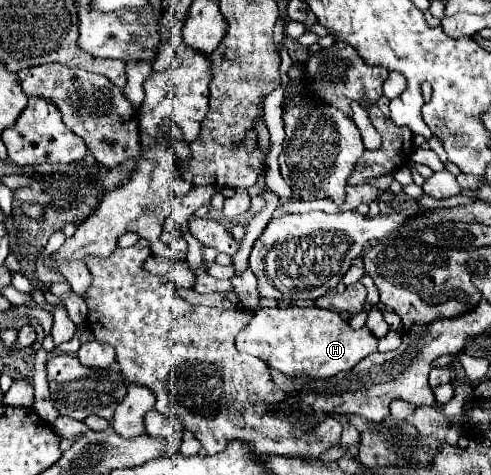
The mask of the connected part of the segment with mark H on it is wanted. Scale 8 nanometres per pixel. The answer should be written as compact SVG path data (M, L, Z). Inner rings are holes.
M263 307L259 309L251 323L237 335L235 347L241 353L249 353L269 367L291 375L291 377L311 377L327 379L339 371L349 371L355 363L377 351L377 337L367 329L351 329L339 313L319 309L319 307Z

